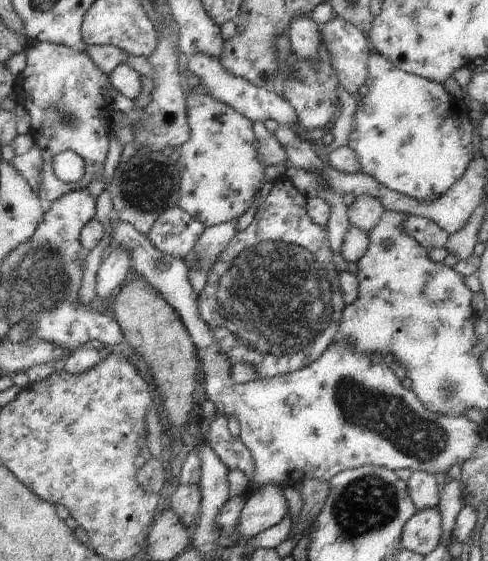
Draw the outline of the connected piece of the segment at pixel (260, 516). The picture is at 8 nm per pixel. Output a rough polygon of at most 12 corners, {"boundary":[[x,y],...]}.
{"boundary":[[278,484],[248,494],[237,531],[251,539],[282,523]]}

